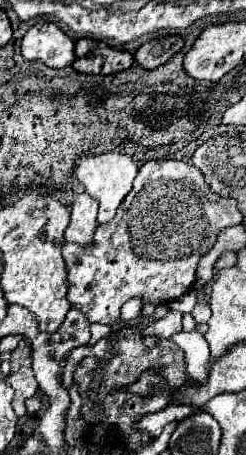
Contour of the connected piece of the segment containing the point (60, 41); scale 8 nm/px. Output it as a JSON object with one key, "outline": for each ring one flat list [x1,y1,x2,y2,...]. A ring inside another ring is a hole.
{"outline":[[38,21,22,39,22,55,28,61,38,59,52,69,62,69,72,65,76,59,74,39,70,39,54,23]]}

